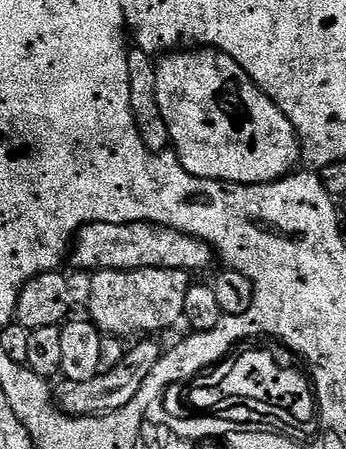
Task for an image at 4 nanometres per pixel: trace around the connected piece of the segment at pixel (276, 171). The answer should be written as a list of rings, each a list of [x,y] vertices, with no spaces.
[[[192,47],[161,56],[156,65],[156,98],[170,131],[171,148],[190,175],[229,185],[265,185],[289,176],[299,166],[296,164],[302,158],[302,146],[291,116],[278,108],[246,75],[243,67],[222,51]]]

